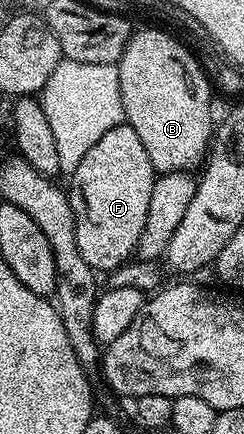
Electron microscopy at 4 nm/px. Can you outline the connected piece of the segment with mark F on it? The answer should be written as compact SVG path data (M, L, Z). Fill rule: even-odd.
M122 125L111 129L111 133L103 133L99 142L90 149L87 157L79 161L79 165L71 173L73 179L67 183L69 204L75 213L75 233L79 253L87 265L91 265L98 273L108 273L130 262L129 255L138 250L141 234L147 221L149 206L153 200L153 181L155 172L151 165L151 157L147 157L147 149L143 149L143 141L135 134L135 129Z

